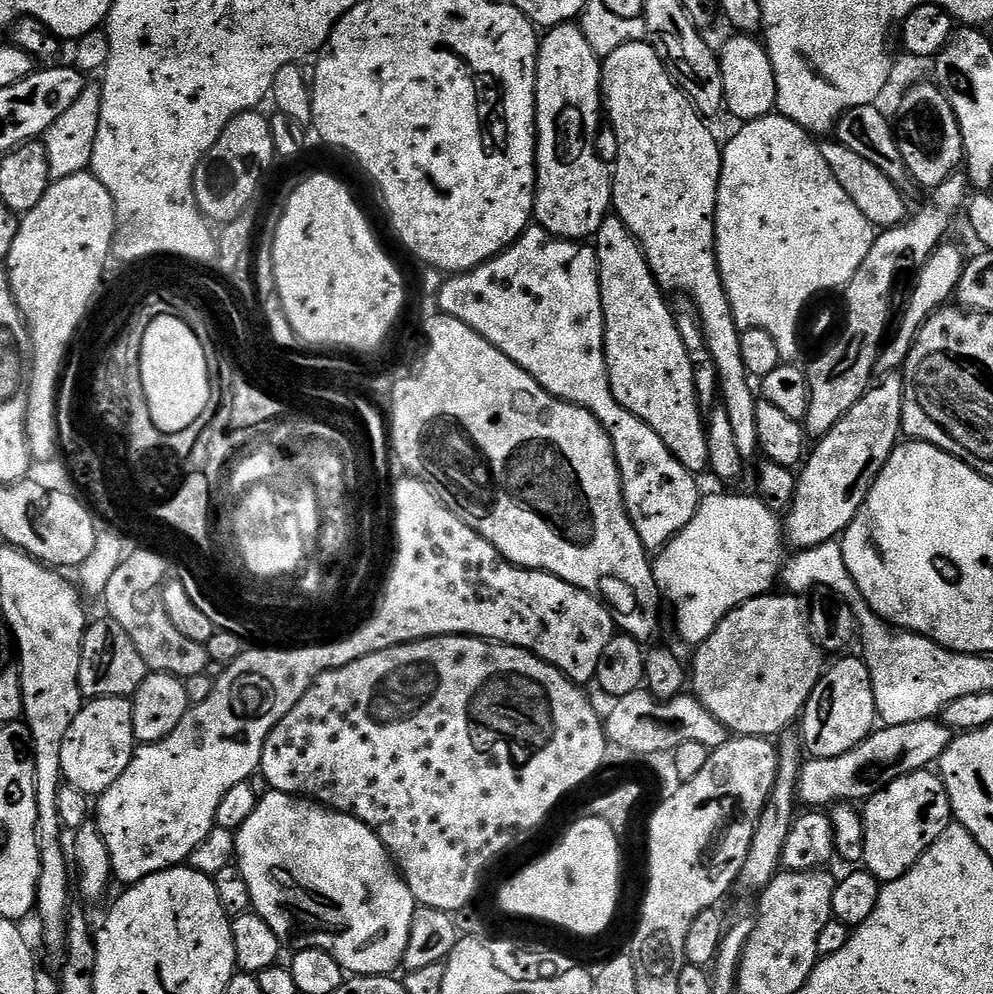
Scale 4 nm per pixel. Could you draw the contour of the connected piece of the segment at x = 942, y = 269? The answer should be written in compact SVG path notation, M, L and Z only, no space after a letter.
M941 243L940 247L928 257L927 262L920 265L915 273L915 276L917 275L916 285L913 286L912 293L908 296L908 305L904 308L904 317L901 318L900 325L896 328L896 333L893 334L892 332L884 340L883 347L877 354L875 369L877 373L900 372L910 354L916 335L920 333L920 327L953 299L958 282L964 273L966 256L963 256L954 245L948 243Z

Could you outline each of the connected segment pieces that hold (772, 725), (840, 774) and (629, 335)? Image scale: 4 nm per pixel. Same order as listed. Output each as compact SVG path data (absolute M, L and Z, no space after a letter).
M796 594L776 595L756 596L726 613L714 634L695 645L693 651L696 653L692 656L692 668L690 664L691 695L736 736L776 738L795 720L797 723L804 704L826 668L825 653L816 645L815 636L810 634L806 608L800 605L801 597Z
M939 719L906 722L902 726L880 726L854 750L838 754L838 758L808 758L800 765L796 795L801 805L820 810L839 802L867 801L875 792L881 792L890 782L911 772L931 769L947 753L954 733Z
M609 214L604 219L600 229L596 231L594 247L600 267L604 353L614 398L626 410L630 410L630 414L646 422L646 426L650 426L650 430L654 430L654 434L658 434L658 438L666 442L666 446L674 454L674 458L682 462L682 466L686 466L694 474L700 474L700 471L708 468L706 420L696 400L690 354L686 354L686 346L682 346L682 334L678 334L673 309L664 301L665 293L657 284L640 243L632 237L630 230L622 223L619 216Z

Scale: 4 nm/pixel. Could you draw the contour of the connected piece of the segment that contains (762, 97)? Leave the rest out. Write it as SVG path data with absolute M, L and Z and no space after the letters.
M732 34L729 37L729 40L718 48L726 112L729 112L736 122L757 120L769 115L776 106L776 79L767 47L752 34Z

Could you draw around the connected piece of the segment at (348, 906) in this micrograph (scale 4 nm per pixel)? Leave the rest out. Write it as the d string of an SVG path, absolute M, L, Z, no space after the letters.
M269 790L265 796L257 799L256 809L246 818L246 822L235 833L235 863L240 869L242 878L246 878L246 886L250 890L251 907L256 908L255 915L267 922L269 928L285 941L293 940L300 948L317 948L330 954L340 964L345 973L352 976L387 976L401 967L404 951L410 938L412 919L418 907L414 894L410 894L410 886L400 875L389 851L377 838L376 832L366 826L357 816L348 816L345 812L335 812L333 808L325 808L315 800L306 800L302 796L292 796L289 792Z

